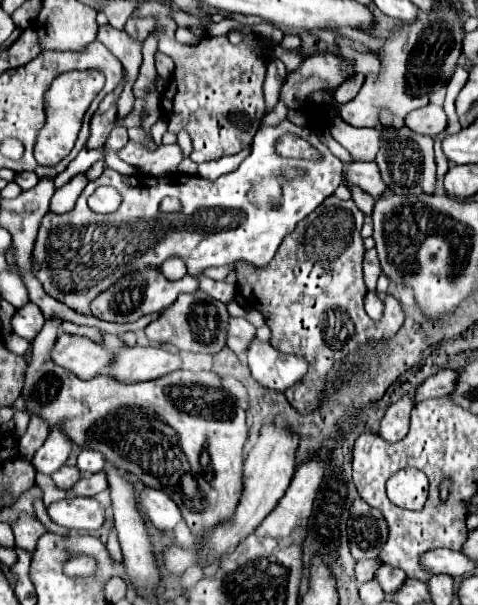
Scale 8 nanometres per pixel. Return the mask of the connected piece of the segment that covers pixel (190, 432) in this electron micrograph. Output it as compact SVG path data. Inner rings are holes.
M47 321L41 333L33 341L33 359L29 361L29 367L25 371L25 383L21 395L25 397L25 411L29 415L39 415L49 423L49 429L61 427L61 431L71 439L75 447L81 449L93 449L99 451L105 461L113 463L123 473L137 475L147 487L163 489L181 509L181 515L195 537L201 537L205 531L209 531L213 525L225 521L231 517L231 513L237 507L237 501L241 497L241 475L243 475L243 461L241 461L241 449L247 441L247 417L245 409L237 403L237 399L223 387L221 391L221 377L213 371L173 371L169 375L163 375L153 381L145 383L119 383L111 379L109 375L97 375L95 379L83 381L69 373L63 367L57 367L49 359L49 351L59 335L59 321ZM211 429L239 429L237 439L237 453L239 453L239 467L235 463L225 463L225 471L221 473L223 479L233 477L233 487L215 487L209 481L205 481L205 475L199 465L199 455L203 447L209 451L209 433Z

